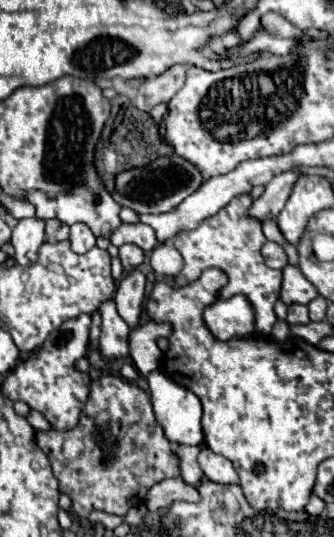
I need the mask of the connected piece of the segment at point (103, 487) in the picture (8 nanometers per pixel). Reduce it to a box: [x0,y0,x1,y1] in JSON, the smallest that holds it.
[36,377,180,517]

